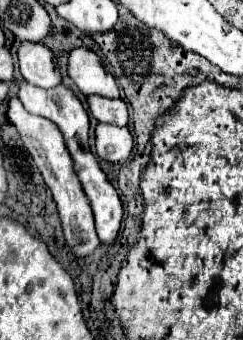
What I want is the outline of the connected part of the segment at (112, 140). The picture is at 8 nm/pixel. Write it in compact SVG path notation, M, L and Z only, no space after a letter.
M97 124L97 156L109 164L129 162L133 152L133 136L129 128L119 128L111 124Z

